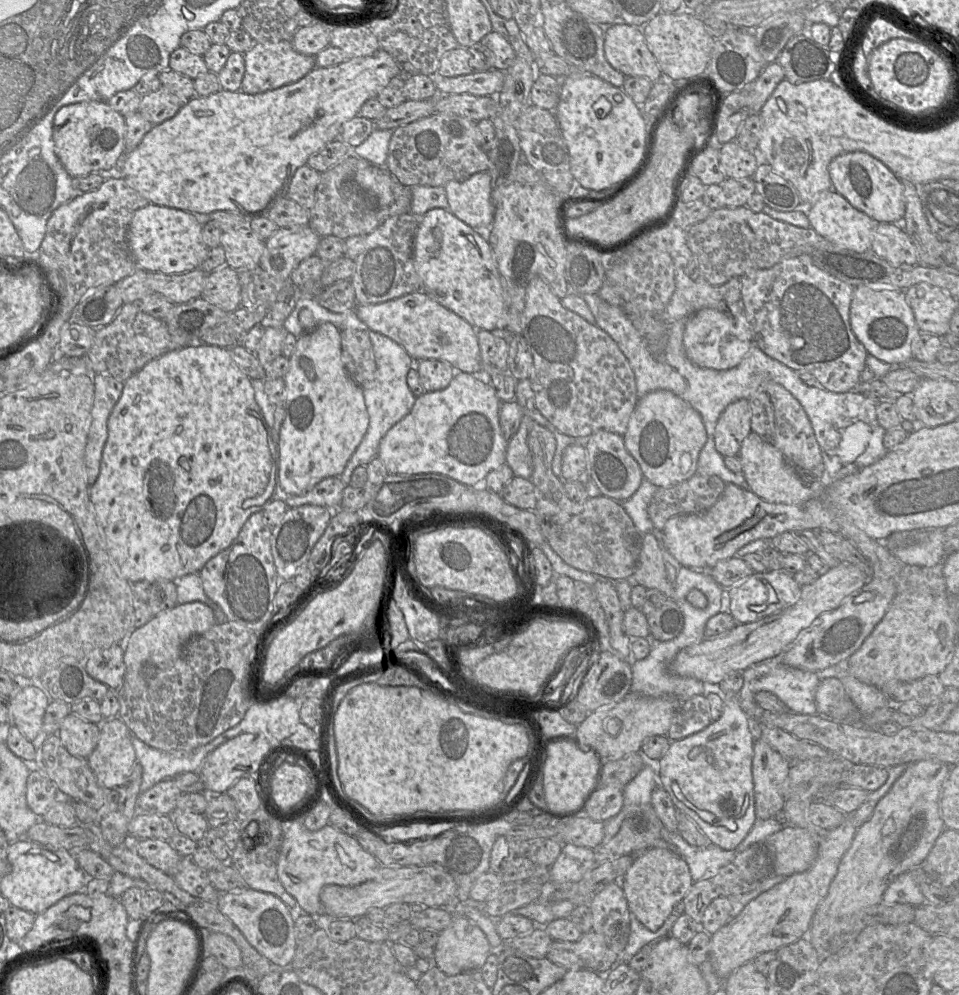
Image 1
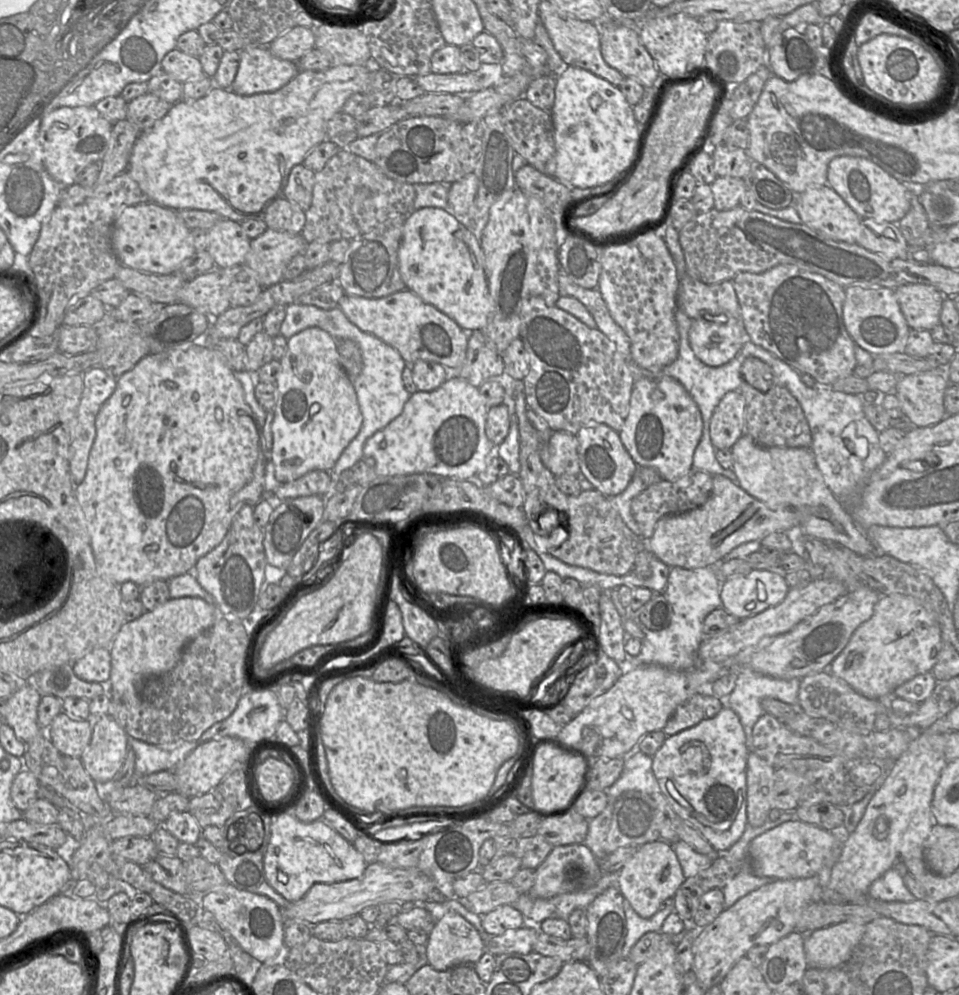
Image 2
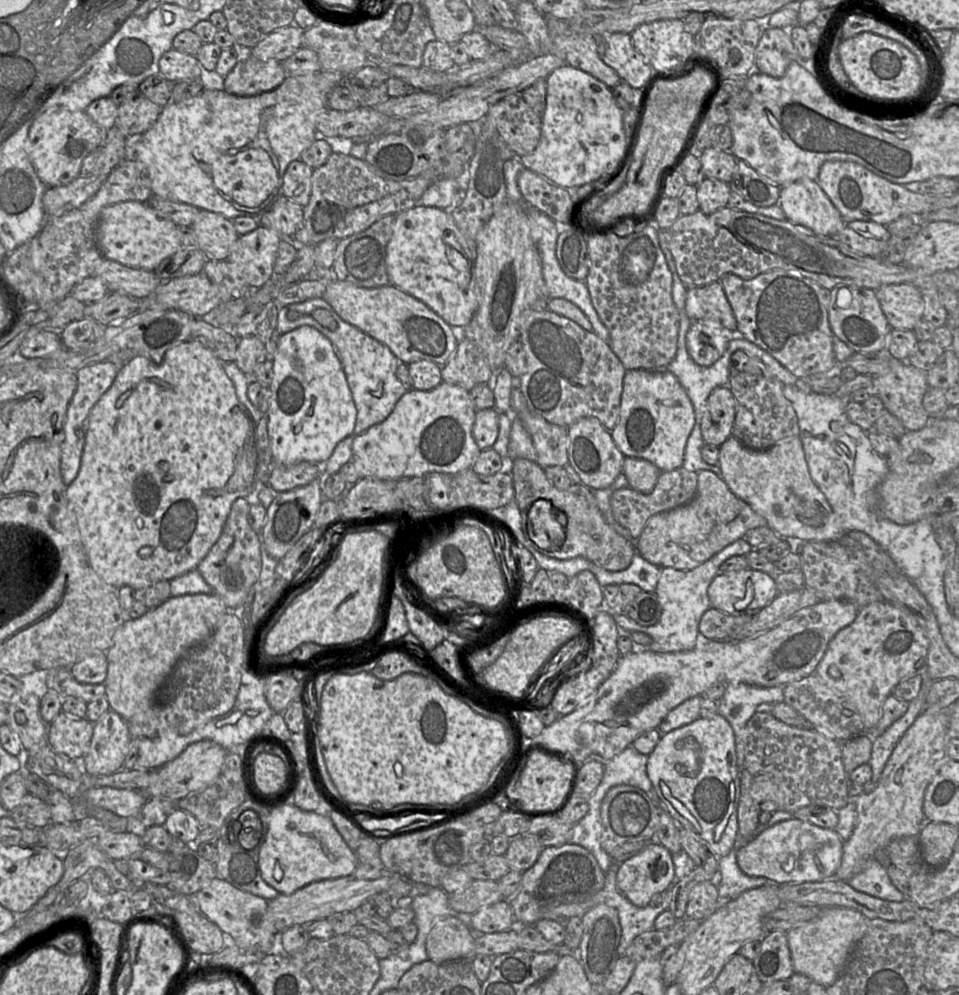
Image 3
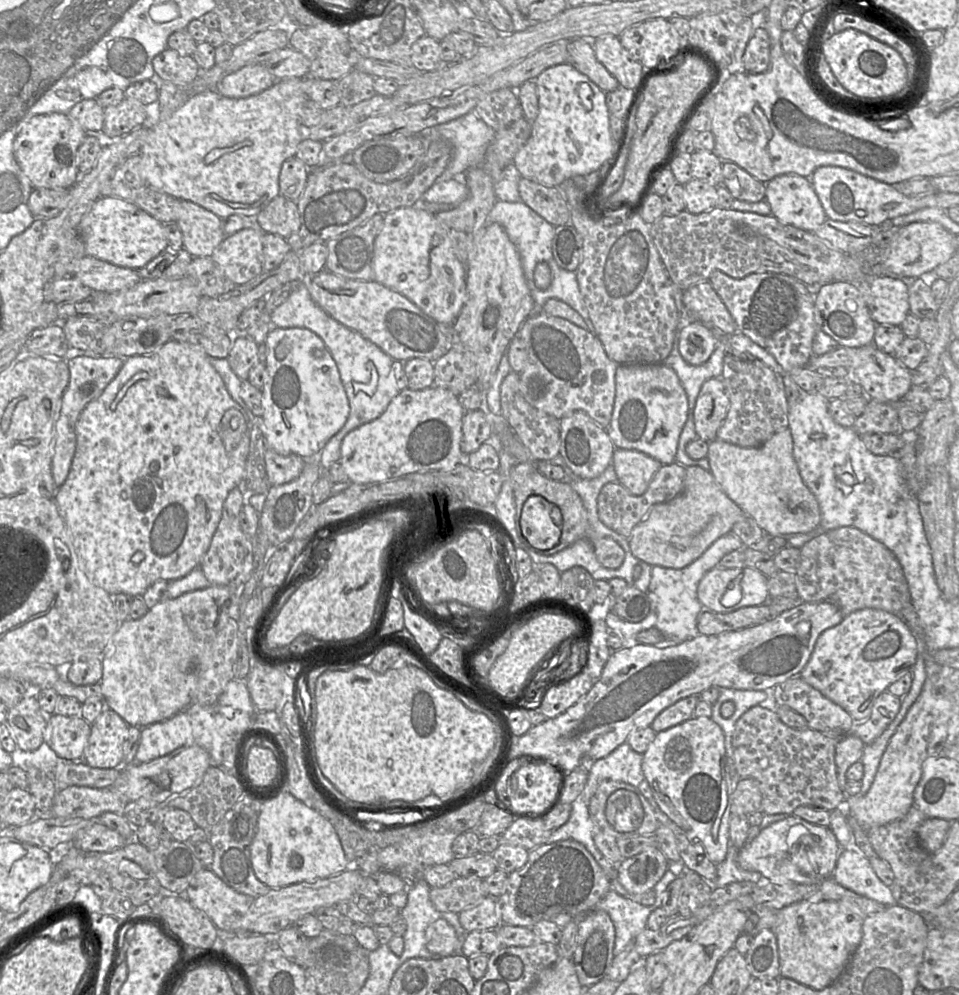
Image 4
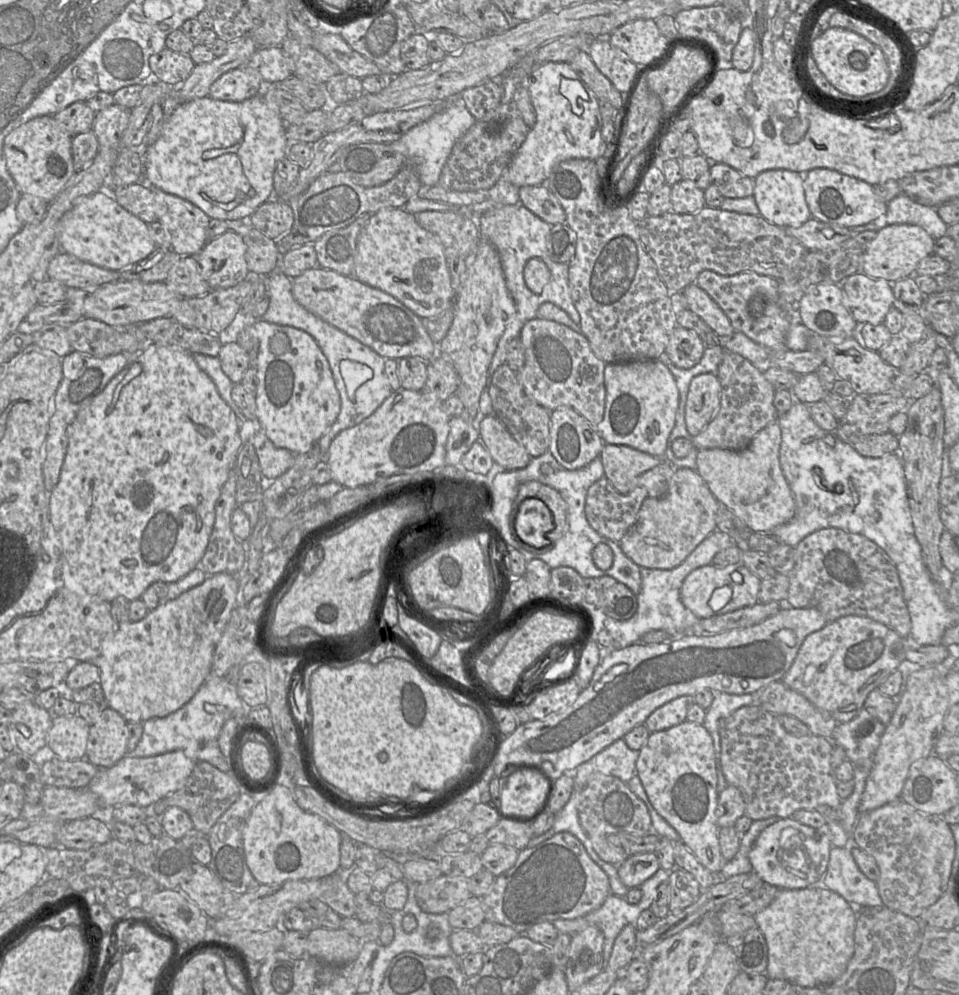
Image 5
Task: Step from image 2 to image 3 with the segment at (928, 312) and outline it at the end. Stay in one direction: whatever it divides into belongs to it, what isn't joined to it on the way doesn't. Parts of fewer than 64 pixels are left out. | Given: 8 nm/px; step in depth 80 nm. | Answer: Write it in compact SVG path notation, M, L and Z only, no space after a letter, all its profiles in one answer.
M912 284L884 285L876 289L876 296L892 329L912 330L923 317L922 291Z

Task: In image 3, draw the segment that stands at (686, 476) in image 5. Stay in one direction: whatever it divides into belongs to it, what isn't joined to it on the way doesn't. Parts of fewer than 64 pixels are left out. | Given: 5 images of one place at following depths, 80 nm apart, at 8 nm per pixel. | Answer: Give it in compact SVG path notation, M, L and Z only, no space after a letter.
M709 470L698 471L697 477L698 484L695 497L685 505L651 516L641 535L635 541L636 551L647 561L658 567L692 570L727 545L743 538L748 530L767 526L765 518L757 514L746 502L734 495L722 477Z

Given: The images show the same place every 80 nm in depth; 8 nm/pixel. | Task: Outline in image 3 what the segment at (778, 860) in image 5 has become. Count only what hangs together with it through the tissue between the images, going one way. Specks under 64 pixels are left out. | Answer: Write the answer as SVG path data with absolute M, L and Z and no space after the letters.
M796 819L778 822L753 836L736 853L739 868L748 876L764 877L778 884L822 882L835 877L843 850L843 840L835 829Z

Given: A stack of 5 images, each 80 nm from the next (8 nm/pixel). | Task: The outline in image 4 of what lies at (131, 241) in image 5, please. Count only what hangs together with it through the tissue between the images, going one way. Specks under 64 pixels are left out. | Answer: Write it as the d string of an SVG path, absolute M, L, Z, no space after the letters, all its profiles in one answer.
M100 196L93 203L79 224L79 234L86 255L130 269L145 266L169 246L163 223L133 201L112 196Z

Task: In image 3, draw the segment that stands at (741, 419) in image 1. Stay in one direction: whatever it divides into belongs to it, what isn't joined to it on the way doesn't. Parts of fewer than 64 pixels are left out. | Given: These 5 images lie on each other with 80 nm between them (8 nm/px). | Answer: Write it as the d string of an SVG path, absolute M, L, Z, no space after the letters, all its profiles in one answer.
M728 386L716 387L709 395L701 420L704 443L719 447L732 435L735 400Z

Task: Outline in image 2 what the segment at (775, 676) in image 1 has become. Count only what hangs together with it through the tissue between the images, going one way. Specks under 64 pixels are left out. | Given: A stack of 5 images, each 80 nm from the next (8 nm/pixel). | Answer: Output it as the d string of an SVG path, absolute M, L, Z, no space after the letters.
M741 669L737 675L735 687L724 704L739 717L745 732L746 746L752 752L752 729L765 713L760 705L761 700L774 698L797 707L801 678L779 679L751 669Z

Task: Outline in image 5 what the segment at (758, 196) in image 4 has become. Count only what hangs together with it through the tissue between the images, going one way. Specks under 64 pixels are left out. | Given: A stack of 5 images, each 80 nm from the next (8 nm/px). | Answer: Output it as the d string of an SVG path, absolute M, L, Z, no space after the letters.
M711 163L712 184L716 185L725 198L744 198L753 196L754 179L741 174L723 163Z

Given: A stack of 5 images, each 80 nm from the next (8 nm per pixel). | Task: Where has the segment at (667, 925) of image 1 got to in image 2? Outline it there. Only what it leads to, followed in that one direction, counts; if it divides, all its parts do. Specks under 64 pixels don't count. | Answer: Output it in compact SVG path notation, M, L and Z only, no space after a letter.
M624 899L623 910L626 918L626 936L622 948L622 958L628 958L634 944L647 932L658 932L666 917L674 912L673 900L667 899L660 909L650 918L640 917Z

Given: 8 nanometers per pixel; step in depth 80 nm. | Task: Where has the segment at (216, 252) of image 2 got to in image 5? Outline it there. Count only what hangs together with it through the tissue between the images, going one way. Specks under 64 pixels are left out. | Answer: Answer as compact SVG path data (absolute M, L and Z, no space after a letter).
M155 189L161 204L158 222L171 236L171 249L179 256L197 255L205 246L210 217L193 203Z

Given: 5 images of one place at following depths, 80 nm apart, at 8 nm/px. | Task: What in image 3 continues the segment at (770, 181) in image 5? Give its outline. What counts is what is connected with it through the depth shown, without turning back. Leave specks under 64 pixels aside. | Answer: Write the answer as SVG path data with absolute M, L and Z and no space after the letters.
M802 178L781 187L778 205L790 222L802 225L814 233L824 236L835 236L844 228L846 221L817 181Z

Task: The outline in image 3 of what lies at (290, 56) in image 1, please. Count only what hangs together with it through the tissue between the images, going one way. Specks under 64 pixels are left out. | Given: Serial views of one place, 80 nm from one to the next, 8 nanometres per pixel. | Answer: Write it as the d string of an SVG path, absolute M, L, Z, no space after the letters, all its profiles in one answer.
M242 49L242 57L223 78L224 91L238 96L254 96L280 86L288 76L282 63L276 60L259 60Z

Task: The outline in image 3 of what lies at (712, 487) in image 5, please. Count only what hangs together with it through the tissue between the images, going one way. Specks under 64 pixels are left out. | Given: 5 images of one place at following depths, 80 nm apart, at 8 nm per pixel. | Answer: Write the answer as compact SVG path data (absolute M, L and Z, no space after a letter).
M731 436L718 448L718 467L721 470L721 477L730 491L765 518L767 527L778 536L802 543L837 541L848 531L841 525L825 495L812 480L799 436L787 437L763 450L748 448L737 438Z

